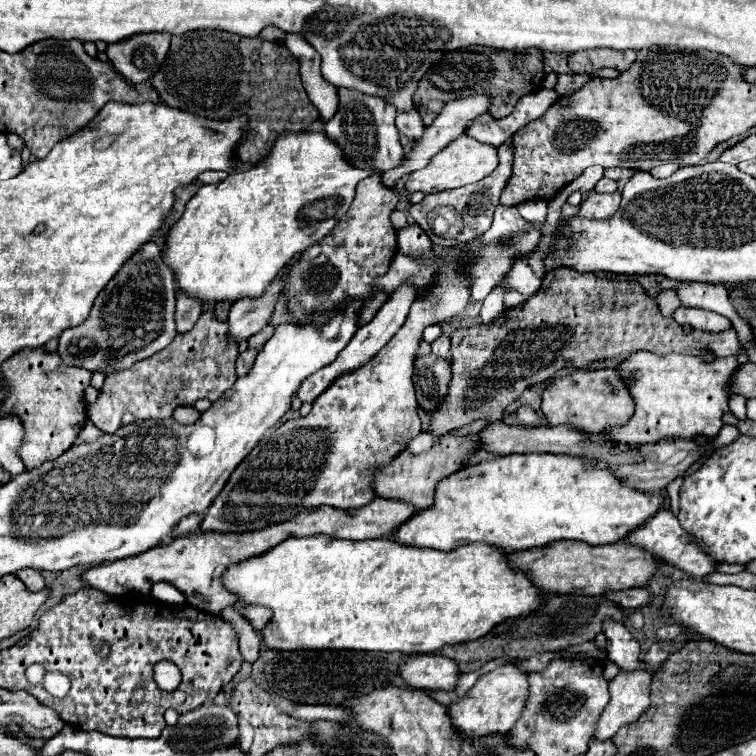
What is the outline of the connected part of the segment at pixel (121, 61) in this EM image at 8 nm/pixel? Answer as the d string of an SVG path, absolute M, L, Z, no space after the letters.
M138 33L120 43L112 43L106 55L112 67L130 83L142 83L162 67L170 47L168 33Z

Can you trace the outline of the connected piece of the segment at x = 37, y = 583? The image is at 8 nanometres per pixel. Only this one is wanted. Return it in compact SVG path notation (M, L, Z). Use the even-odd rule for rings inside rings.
M20 569L16 575L26 585L26 589L30 589L30 591L42 591L46 587L44 577L36 569Z

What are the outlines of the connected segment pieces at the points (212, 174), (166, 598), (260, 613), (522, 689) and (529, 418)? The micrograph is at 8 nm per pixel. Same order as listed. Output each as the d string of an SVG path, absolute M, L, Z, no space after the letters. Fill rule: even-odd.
M205 171L199 175L199 181L204 184L214 184L223 181L228 176L223 171Z
M159 582L152 586L152 595L168 605L182 605L182 593L173 585L166 582Z
M240 607L240 611L254 625L256 631L260 631L260 627L264 625L264 619L268 619L268 611L264 611L264 607Z
M504 663L498 669L482 675L476 685L454 705L448 707L452 725L462 735L482 737L488 733L506 733L518 721L524 703L528 701L528 671L516 663Z
M522 405L514 413L510 413L510 417L514 419L514 423L520 423L524 427L538 427L538 425L542 425L540 415L530 405Z

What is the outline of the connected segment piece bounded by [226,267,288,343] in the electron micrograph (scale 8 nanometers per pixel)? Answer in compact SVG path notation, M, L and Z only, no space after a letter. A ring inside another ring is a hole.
M284 267L280 279L276 279L276 283L272 283L272 287L268 287L268 293L264 293L260 299L240 299L240 303L232 303L228 315L228 333L226 333L228 343L240 343L258 333L268 323L270 313L274 311L274 305L278 301L282 279L286 273L288 269Z

